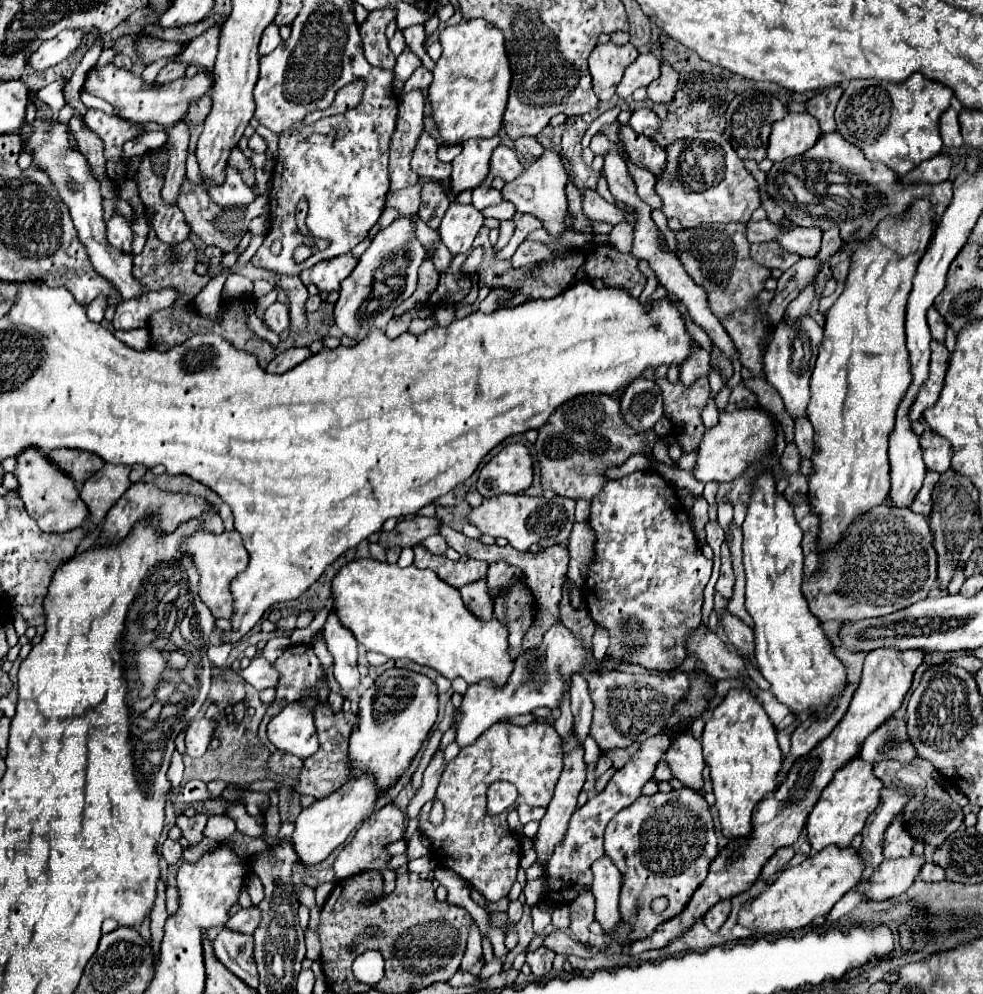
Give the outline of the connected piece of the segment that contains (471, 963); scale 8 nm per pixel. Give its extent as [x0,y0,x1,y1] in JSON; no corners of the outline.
[461,924,485,974]

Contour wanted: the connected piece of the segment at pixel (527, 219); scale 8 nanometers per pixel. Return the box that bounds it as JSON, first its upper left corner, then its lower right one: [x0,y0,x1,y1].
[499,212,543,258]

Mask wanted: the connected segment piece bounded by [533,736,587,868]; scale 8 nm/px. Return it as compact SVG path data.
M571 736L571 738L567 740L567 744L563 744L563 752L565 752L565 758L563 758L563 762L565 762L563 774L561 774L561 778L559 778L559 782L557 782L557 786L555 786L553 800L551 800L551 804L549 804L549 808L547 808L547 814L545 814L543 820L539 822L539 832L537 832L535 840L533 840L535 852L537 852L537 860L543 864L543 868L547 866L547 862L549 862L549 858L551 858L555 846L557 846L557 844L565 838L565 834L567 834L571 814L573 814L573 810L575 810L575 806L577 806L577 796L579 796L579 792L581 792L581 788L583 788L583 782L585 782L585 770L587 770L587 766L585 766L585 762L583 762L583 746L577 744L575 736Z

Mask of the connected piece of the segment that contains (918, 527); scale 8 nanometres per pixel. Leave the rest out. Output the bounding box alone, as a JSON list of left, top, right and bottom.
[795,504,937,620]

